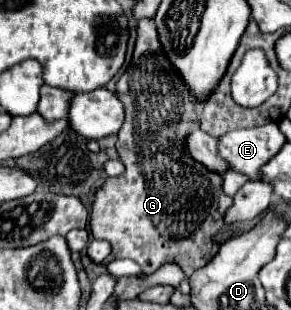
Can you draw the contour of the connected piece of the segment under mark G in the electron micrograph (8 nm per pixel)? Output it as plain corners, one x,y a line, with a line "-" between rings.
140,18
132,62
116,82
118,98
126,108
126,122
118,132
116,150
126,170
120,176
106,178
106,182
96,190
90,212
90,232
94,238
112,244
114,258
130,258
138,262
146,274
156,272
168,258
180,260
178,266
188,276
200,266
206,266
208,260
218,254
212,236
224,226
222,216
232,206
232,198
222,190
222,176
192,160
184,150
186,136
192,130
192,124
198,122
200,108
200,102
184,86
186,84
182,84
182,78
170,68
170,60
166,60
166,54
158,44
154,18

